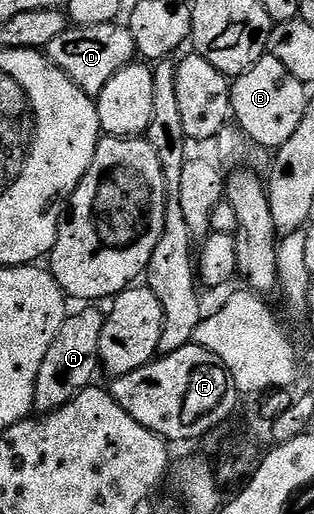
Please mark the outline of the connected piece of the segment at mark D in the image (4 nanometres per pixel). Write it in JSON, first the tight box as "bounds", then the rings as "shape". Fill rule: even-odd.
{"bounds":[45,21,137,97],"shape":[[[116,21],[105,25],[68,26],[67,31],[61,33],[61,37],[49,41],[45,54],[86,95],[98,97],[101,89],[109,85],[109,77],[113,77],[113,73],[117,73],[122,67],[129,66],[137,55],[130,26],[123,24],[122,27],[121,24],[122,22]]]}

